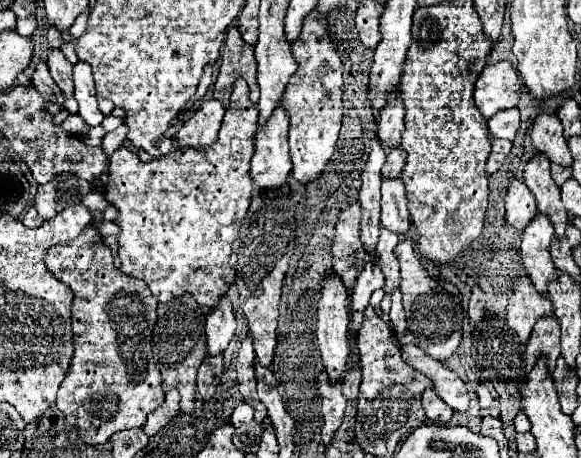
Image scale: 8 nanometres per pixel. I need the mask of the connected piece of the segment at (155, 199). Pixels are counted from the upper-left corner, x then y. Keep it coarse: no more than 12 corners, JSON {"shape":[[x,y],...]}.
{"shape":[[236,79],[212,147],[140,161],[106,199],[122,271],[212,309],[252,197],[258,109]]}

